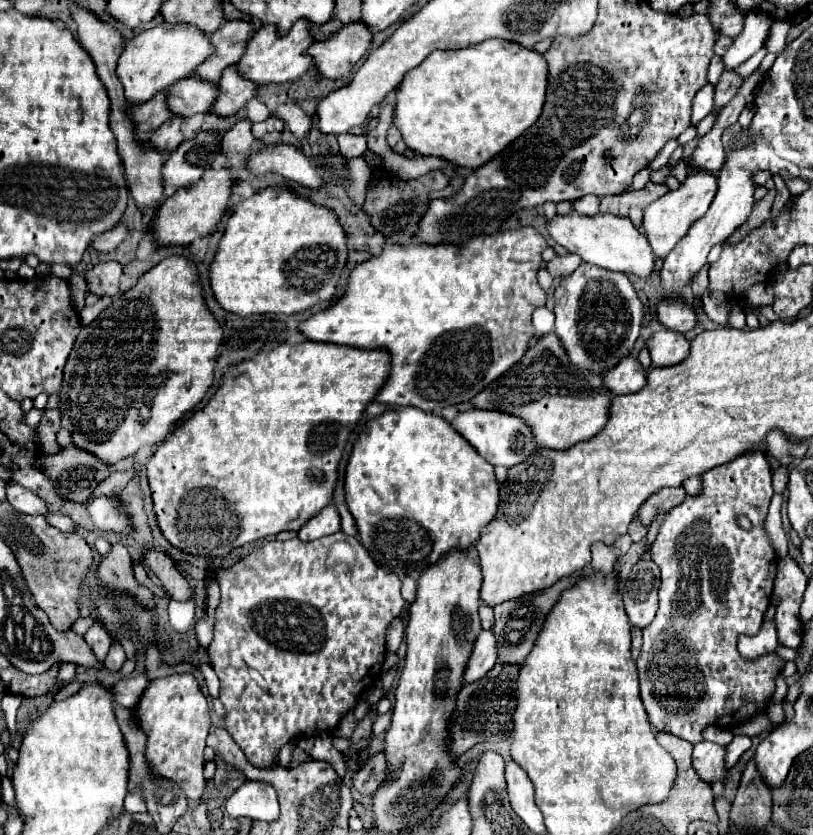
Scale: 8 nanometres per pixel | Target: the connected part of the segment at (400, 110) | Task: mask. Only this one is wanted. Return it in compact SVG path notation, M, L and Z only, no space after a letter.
M488 39L458 51L436 51L400 81L392 123L400 129L404 143L414 153L440 157L458 167L478 169L536 123L544 105L546 77L548 65L540 53L502 39Z

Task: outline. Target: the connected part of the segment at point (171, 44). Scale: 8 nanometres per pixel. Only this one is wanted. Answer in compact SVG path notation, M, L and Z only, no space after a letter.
M158 25L142 31L126 41L118 59L116 75L124 87L124 97L130 105L138 105L154 97L158 91L166 91L172 83L190 77L194 69L212 53L208 35L192 25Z

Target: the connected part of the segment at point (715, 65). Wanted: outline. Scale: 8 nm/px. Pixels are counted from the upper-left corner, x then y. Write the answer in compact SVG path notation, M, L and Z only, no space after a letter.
M714 57L712 61L710 61L710 67L708 67L708 83L712 83L712 85L716 85L716 81L720 79L720 75L722 75L722 71L724 71L724 65L722 65L722 59L720 57Z

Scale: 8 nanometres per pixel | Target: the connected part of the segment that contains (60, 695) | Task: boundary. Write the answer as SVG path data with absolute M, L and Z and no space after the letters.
M73 680L53 696L53 702L62 701L77 693L85 682Z

